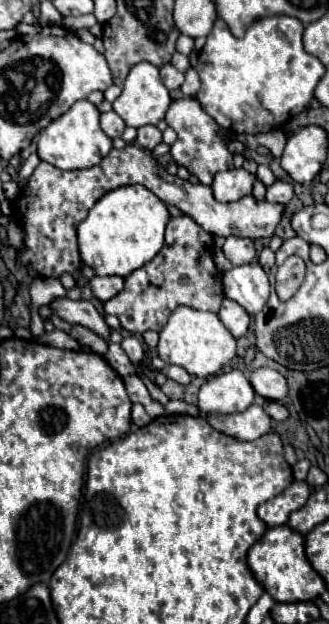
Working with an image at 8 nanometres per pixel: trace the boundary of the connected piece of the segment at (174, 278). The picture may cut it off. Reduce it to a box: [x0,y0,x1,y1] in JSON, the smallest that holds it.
[105,216,223,334]

